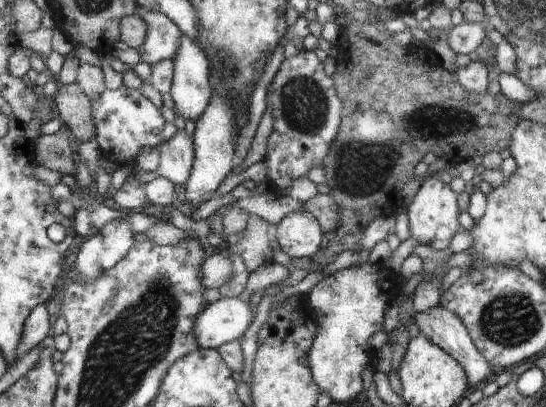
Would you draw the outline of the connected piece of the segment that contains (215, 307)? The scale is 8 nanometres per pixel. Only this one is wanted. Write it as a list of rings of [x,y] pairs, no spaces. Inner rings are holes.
[[[239,297],[209,303],[193,321],[196,345],[199,349],[216,349],[226,342],[241,340],[252,318],[249,301],[243,302]]]

